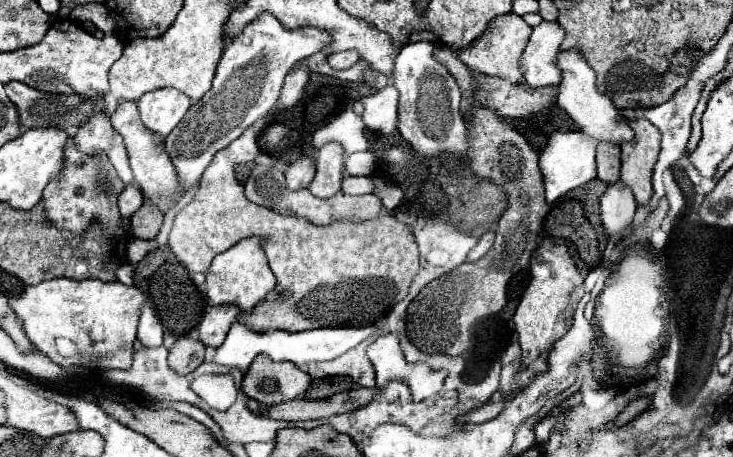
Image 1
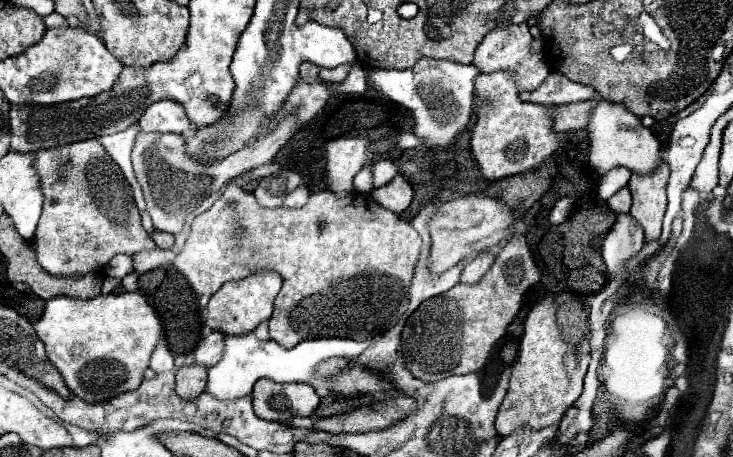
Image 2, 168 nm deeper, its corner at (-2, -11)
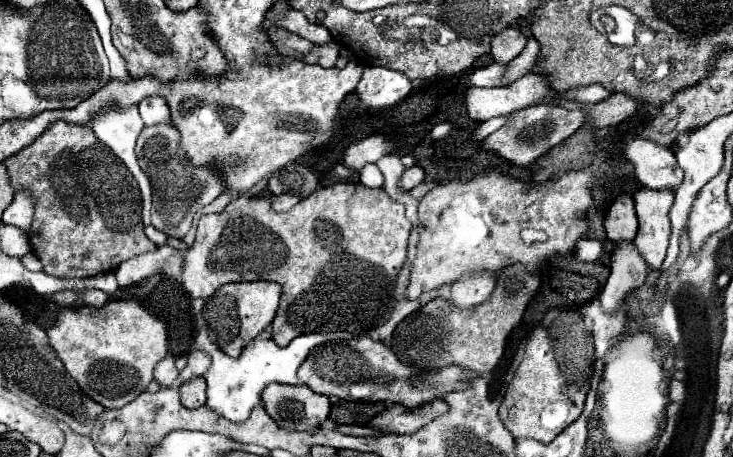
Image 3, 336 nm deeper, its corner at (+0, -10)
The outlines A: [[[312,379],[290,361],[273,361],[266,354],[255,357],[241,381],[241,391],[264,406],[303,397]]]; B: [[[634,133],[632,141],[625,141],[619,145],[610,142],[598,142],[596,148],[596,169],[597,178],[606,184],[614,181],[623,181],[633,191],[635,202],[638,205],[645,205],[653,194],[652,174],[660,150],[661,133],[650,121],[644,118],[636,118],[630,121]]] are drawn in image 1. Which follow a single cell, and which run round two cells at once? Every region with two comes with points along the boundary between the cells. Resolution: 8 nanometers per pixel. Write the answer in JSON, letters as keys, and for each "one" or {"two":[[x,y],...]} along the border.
{"A":"one","B":{"two":[[619,145],[621,154],[619,165],[620,179]]}}

